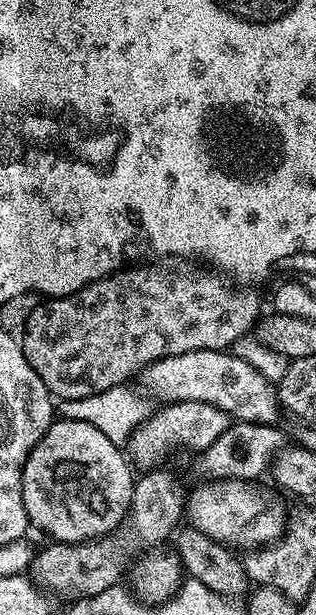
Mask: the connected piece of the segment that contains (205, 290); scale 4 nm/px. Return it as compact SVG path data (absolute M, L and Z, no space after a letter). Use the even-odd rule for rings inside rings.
M153 261L153 264L150 267L141 267L138 271L129 271L133 269L122 269L119 271L114 271L113 274L108 275L106 279L97 279L93 283L88 283L83 289L79 289L75 293L71 293L70 295L59 295L56 297L46 298L44 301L41 301L41 304L38 305L37 308L34 309L33 312L30 313L29 316L25 319L25 336L20 336L19 342L23 350L25 350L25 356L27 357L27 361L31 365L31 369L35 369L35 373L39 373L39 377L43 381L43 385L47 385L47 389L49 390L49 394L56 397L58 400L62 399L78 399L79 397L91 397L95 393L103 393L107 389L111 389L112 387L119 387L130 382L129 379L132 377L140 376L141 371L145 367L150 367L155 361L159 361L165 357L175 357L176 355L182 355L183 353L191 353L192 351L223 351L229 348L232 348L233 344L238 343L240 339L246 338L254 330L255 324L262 318L263 310L261 311L261 299L256 295L256 290L250 289L245 285L234 285L232 282L227 281L226 276L224 274L218 273L213 269L205 269L209 271L192 271L189 267L180 267L180 262L177 261Z

